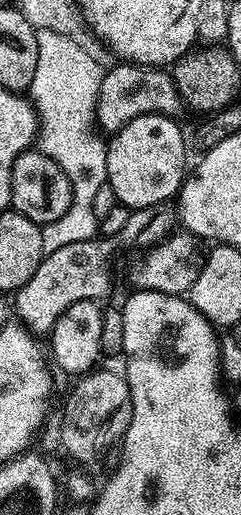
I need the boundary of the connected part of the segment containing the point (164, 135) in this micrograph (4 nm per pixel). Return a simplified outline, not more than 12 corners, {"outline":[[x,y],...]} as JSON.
{"outline":[[168,114],[108,139],[107,184],[133,210],[168,203],[187,177]]}

